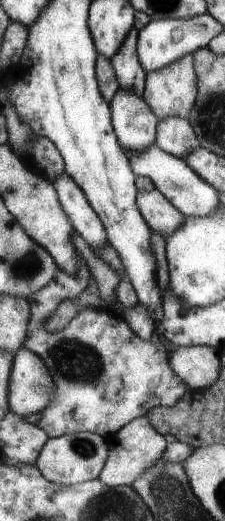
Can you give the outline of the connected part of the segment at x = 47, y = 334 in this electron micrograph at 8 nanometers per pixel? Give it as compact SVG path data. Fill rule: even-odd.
M80 256L79 261L81 262L80 270L76 275L60 268L55 280L28 297L32 303L33 316L25 347L40 354L47 361L55 377L54 390L57 391L55 399L42 412L43 417L38 425L42 426L51 438L59 438L74 432L94 432L109 439L132 420L146 416L152 408L170 407L178 403L189 385L186 385L185 381L171 368L168 352L161 341L154 344L150 340L144 340L123 317L117 316L111 309L87 309L62 332L48 331L47 321L63 304L63 301L77 298L91 286L94 278L93 271L84 256Z

